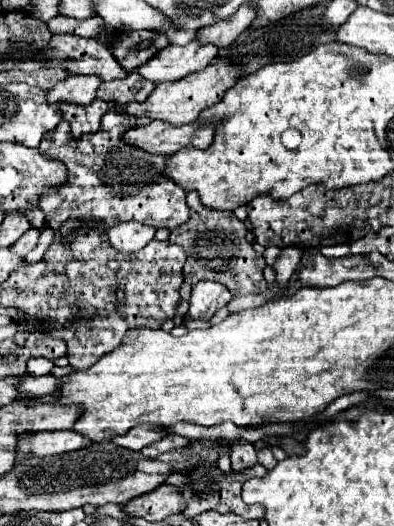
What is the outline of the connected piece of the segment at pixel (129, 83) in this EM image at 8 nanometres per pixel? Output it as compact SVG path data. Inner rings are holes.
M136 71L130 73L128 79L120 79L120 81L110 81L110 83L102 83L98 87L96 97L110 101L114 105L126 105L132 101L142 103L154 89L156 85L148 79L144 79L142 75L138 75Z

